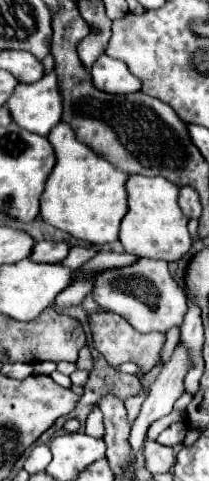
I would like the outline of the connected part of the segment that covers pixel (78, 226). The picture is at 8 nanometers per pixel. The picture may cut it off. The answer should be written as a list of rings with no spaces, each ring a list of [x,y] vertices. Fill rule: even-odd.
[[[57,123],[47,137],[51,145],[55,147],[57,163],[41,195],[39,215],[43,217],[43,221],[91,245],[103,245],[103,243],[117,241],[121,219],[127,213],[125,181],[129,175],[113,167],[113,163],[103,159],[89,145],[79,143],[69,123]]]

